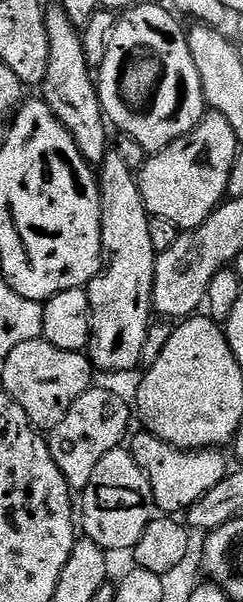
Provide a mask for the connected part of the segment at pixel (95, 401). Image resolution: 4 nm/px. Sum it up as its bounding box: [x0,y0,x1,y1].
[48,386,132,490]

